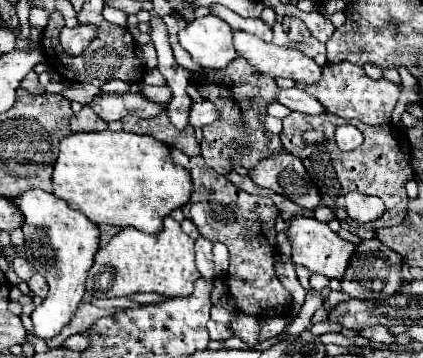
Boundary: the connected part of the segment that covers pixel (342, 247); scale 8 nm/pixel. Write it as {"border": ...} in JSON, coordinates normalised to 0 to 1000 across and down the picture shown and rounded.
{"border":[[[697,601],[683,617],[678,668],[693,690],[693,701],[688,701],[688,729],[693,735],[707,735],[707,740],[726,746],[735,763],[759,763],[759,768],[783,774],[783,779],[806,779],[811,774],[820,729],[825,729],[830,707],[839,701],[839,684],[806,668],[797,651],[787,651],[773,623],[759,623],[740,606],[721,606],[721,601]]]}

